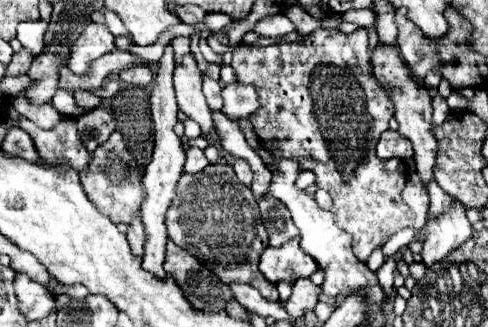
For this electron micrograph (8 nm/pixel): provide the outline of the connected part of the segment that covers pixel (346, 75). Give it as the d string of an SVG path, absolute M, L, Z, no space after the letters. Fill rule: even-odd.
M319 28L315 32L311 32L309 36L305 36L299 42L277 42L265 48L235 48L233 50L233 62L231 62L235 76L241 84L253 84L259 92L259 110L255 110L251 114L251 122L255 126L255 132L259 136L259 140L263 140L263 144L271 144L271 140L275 140L275 144L279 144L279 156L287 156L287 158L297 158L299 164L303 164L303 170L311 170L315 174L315 184L323 190L327 190L333 198L333 206L331 206L331 214L335 216L335 224L339 224L339 228L343 228L347 234L351 234L353 238L353 252L355 256L359 256L359 260L367 260L367 256L383 246L387 242L387 238L391 234L395 234L399 228L409 228L413 226L413 212L409 210L409 206L403 202L401 192L405 188L407 182L407 166L403 160L399 158L389 158L389 160L381 160L375 154L375 144L379 140L379 136L389 128L389 120L393 118L393 104L391 100L387 100L387 92L383 92L383 88L379 88L379 84L375 82L375 78L371 76L371 50L367 48L367 30L357 28L351 34L343 34L339 30L327 30L327 28Z

